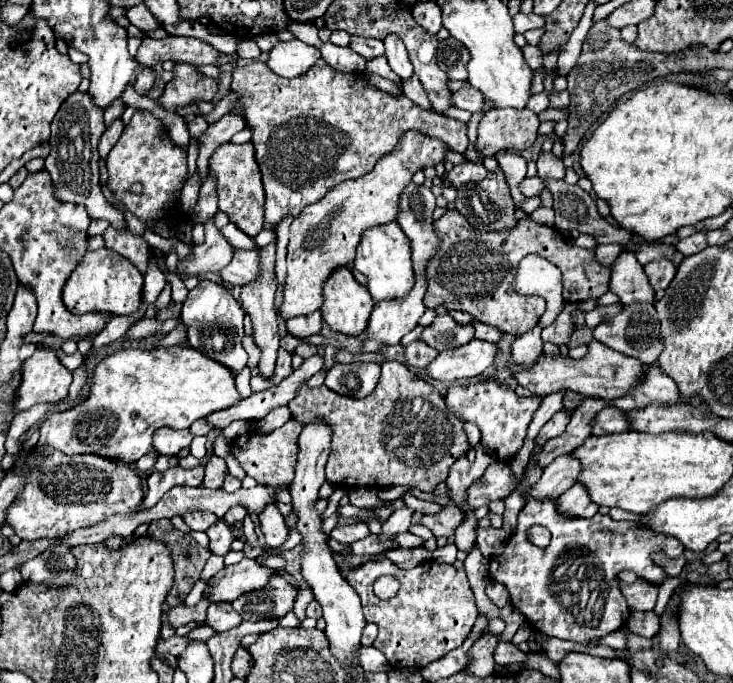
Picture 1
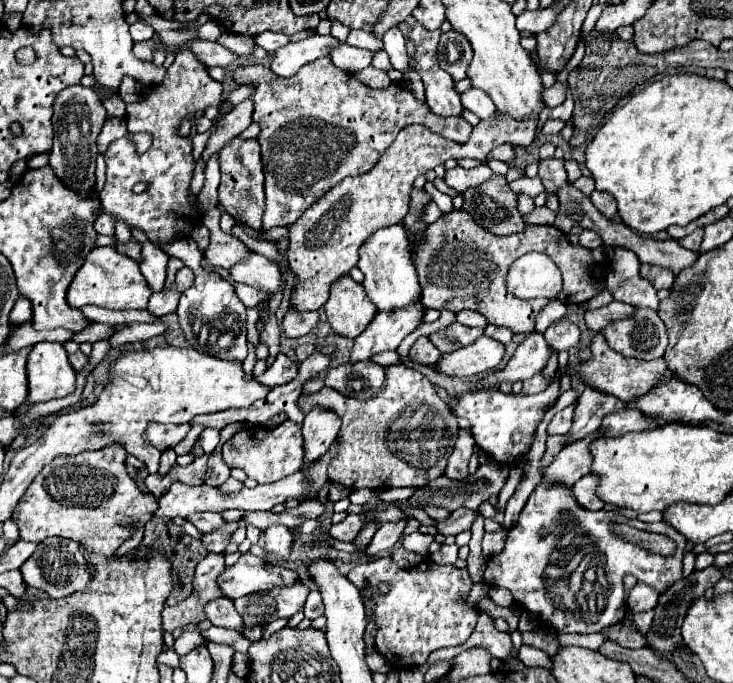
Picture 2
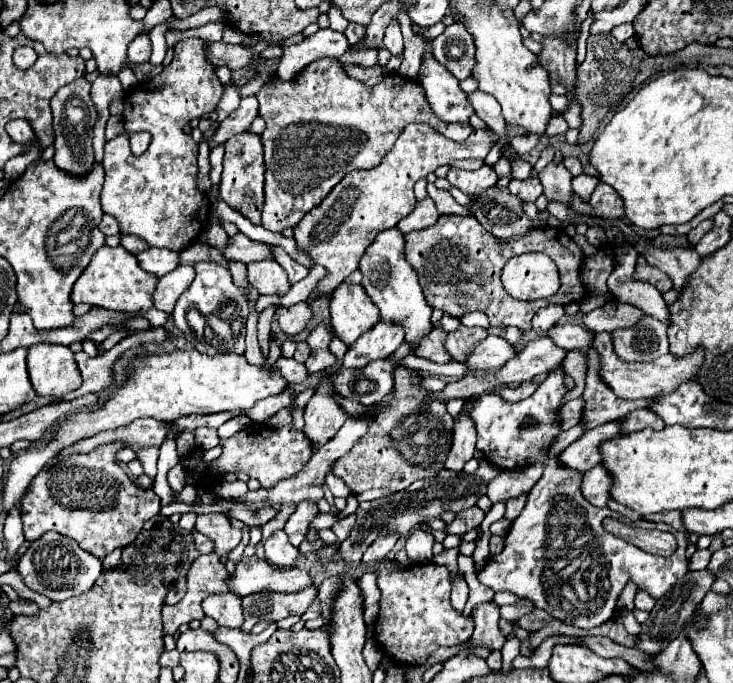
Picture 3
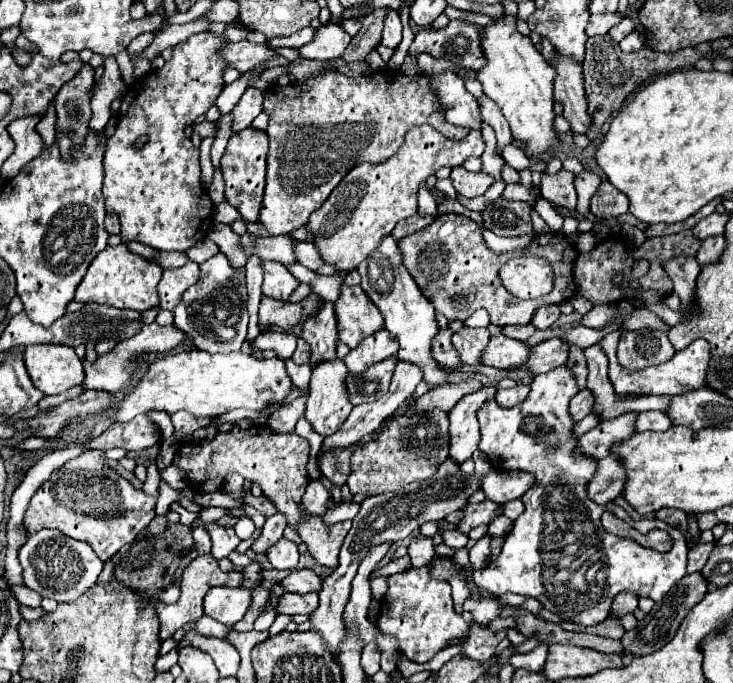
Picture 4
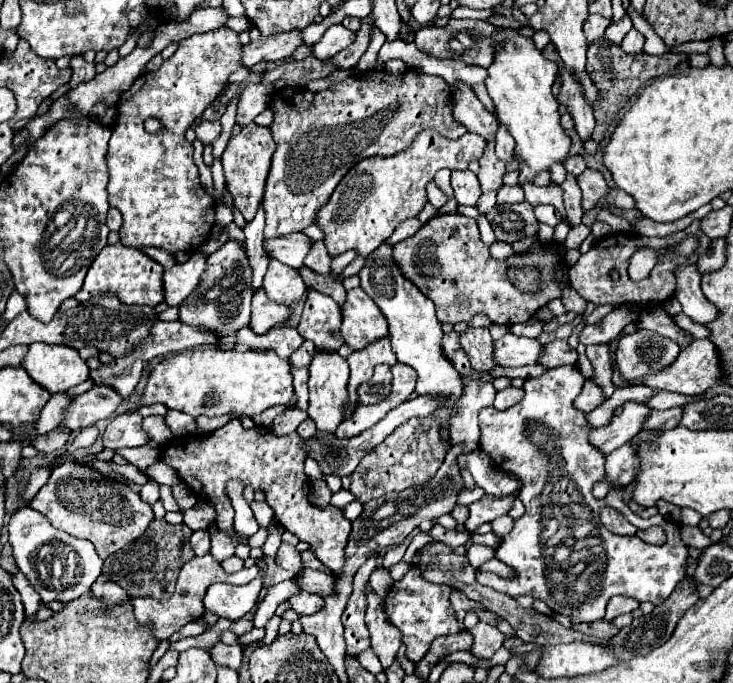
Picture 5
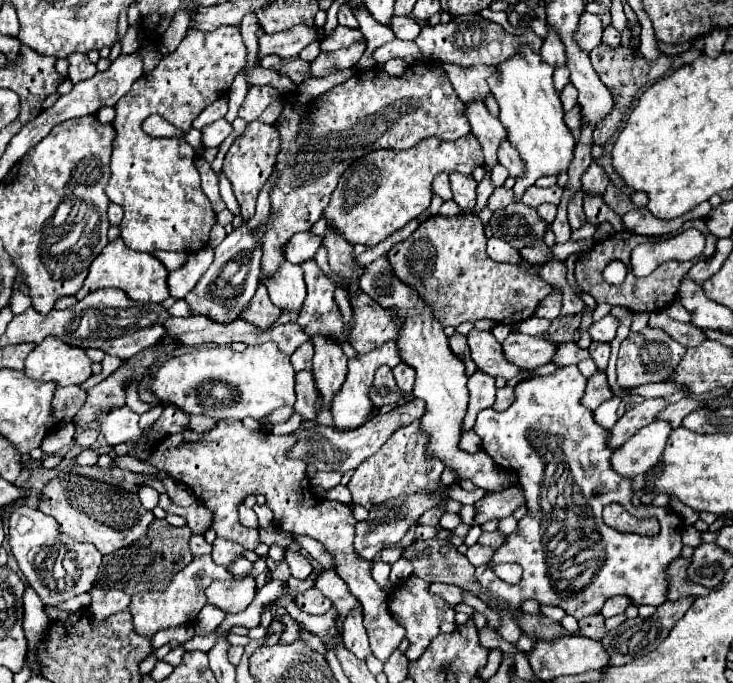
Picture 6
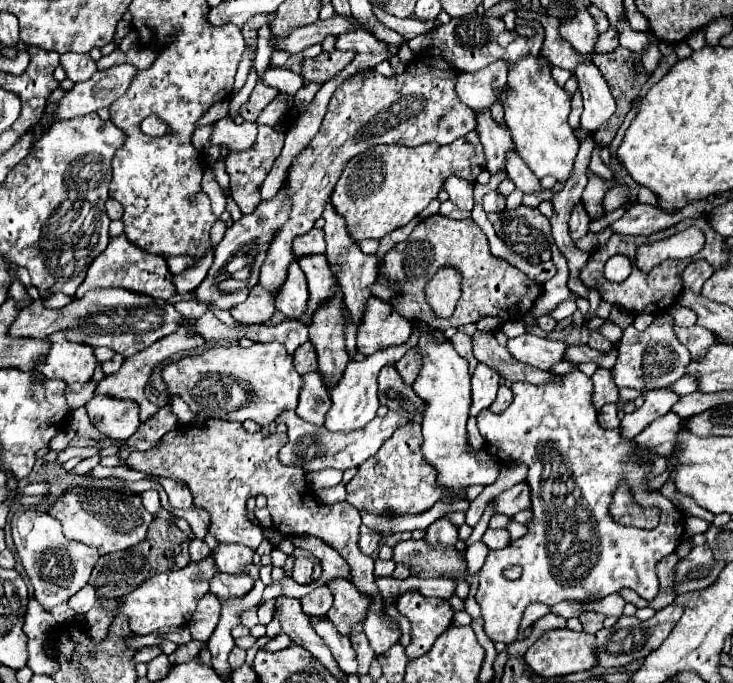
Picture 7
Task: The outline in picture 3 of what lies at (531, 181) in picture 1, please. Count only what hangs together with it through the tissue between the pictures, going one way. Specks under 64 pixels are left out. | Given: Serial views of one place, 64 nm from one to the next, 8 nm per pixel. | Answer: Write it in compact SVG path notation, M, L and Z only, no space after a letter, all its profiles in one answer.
M526 178L526 180L512 180L508 184L510 194L518 196L524 202L534 202L542 194L542 186L538 178Z

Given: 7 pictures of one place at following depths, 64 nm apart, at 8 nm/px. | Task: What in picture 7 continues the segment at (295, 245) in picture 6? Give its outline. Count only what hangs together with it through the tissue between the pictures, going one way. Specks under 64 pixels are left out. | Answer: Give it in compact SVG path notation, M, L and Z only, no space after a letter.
M312 228L308 234L296 236L292 242L292 254L296 260L302 256L324 254L324 232L320 228Z

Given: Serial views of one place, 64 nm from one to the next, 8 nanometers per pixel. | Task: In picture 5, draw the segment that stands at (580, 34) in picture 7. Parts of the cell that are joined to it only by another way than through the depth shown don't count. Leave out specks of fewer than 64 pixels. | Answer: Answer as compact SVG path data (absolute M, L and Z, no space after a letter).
M590 14L584 24L584 34L588 36L588 42L596 40L598 36L604 36L604 30L612 24L612 18L604 18L600 14Z

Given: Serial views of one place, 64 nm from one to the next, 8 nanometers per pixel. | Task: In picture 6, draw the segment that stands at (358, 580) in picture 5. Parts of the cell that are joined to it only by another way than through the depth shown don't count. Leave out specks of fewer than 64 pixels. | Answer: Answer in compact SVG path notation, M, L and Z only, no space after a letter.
M356 606L348 612L348 616L342 622L342 638L344 638L344 646L356 654L360 660L364 660L370 652L368 646L368 634L366 628L362 624L362 606Z

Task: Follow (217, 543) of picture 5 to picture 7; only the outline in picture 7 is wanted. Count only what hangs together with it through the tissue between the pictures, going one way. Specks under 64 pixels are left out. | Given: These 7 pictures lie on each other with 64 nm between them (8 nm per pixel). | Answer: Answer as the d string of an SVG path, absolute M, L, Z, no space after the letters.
M218 544L214 550L216 566L226 574L244 574L242 568L252 562L254 550L240 544Z

